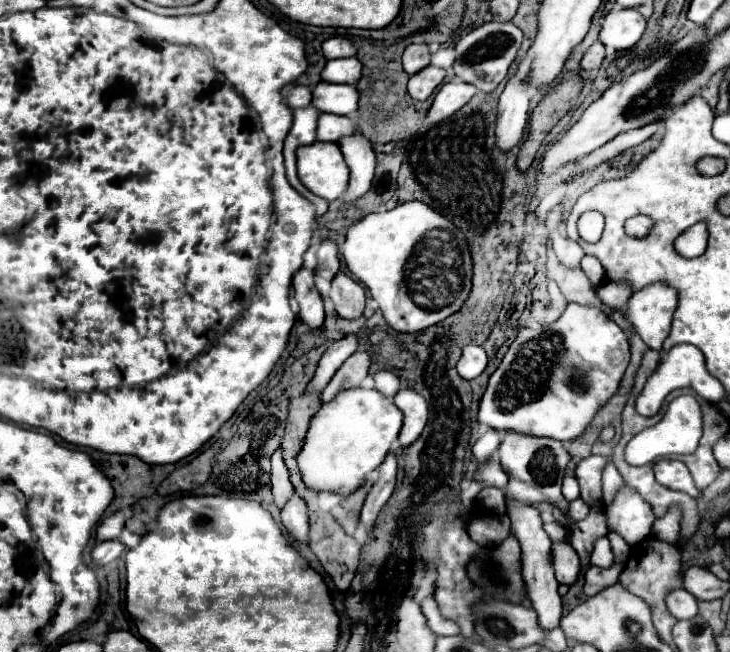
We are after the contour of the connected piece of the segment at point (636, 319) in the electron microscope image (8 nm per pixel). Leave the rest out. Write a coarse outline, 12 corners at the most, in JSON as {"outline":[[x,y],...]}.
{"outline":[[655,282],[631,294],[629,322],[651,350],[669,336],[679,292]]}

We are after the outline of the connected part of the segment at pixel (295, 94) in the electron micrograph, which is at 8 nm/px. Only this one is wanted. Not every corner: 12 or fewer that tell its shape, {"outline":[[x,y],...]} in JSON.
{"outline":[[293,86],[287,96],[289,108],[311,104],[313,90],[309,86]]}

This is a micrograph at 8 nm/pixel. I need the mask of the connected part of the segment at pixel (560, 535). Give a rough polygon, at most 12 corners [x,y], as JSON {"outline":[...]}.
{"outline":[[543,524],[553,542],[565,540],[567,530],[561,524]]}

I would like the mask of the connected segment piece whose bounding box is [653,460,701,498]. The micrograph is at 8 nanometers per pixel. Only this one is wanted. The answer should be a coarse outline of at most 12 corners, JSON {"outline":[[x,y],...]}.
{"outline":[[679,460],[653,464],[659,484],[699,498],[687,466]]}

